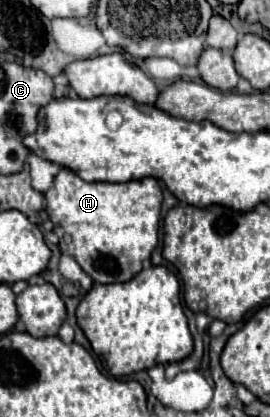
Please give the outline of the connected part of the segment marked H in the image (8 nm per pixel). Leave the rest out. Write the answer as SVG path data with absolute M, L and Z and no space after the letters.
M63 168L45 192L45 212L53 222L53 232L59 236L61 252L73 256L93 282L127 282L141 272L143 262L157 246L159 192L155 178L129 180L125 184L85 182L75 172Z

